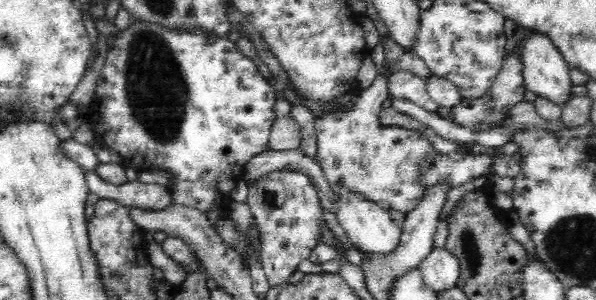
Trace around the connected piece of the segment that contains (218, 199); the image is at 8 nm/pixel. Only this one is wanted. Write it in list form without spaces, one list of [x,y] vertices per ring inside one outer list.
[[[140,22],[132,23],[130,29],[122,31],[116,39],[114,49],[107,53],[106,63],[103,64],[100,79],[98,79],[95,99],[88,109],[85,119],[91,126],[97,142],[114,149],[119,154],[120,164],[124,169],[132,167],[138,175],[143,171],[165,171],[169,174],[169,182],[164,186],[166,186],[166,192],[170,194],[170,203],[194,209],[198,208],[207,217],[207,214],[213,210],[219,210],[221,215],[228,212],[232,190],[240,181],[245,163],[248,163],[248,160],[252,159],[257,153],[269,148],[269,135],[273,123],[278,119],[274,113],[278,95],[279,91],[274,81],[264,79],[264,75],[260,74],[256,63],[240,53],[237,45],[228,38],[220,38],[212,32],[204,34],[204,31],[198,28],[176,30],[176,28],[158,26],[158,24],[150,22]]]

